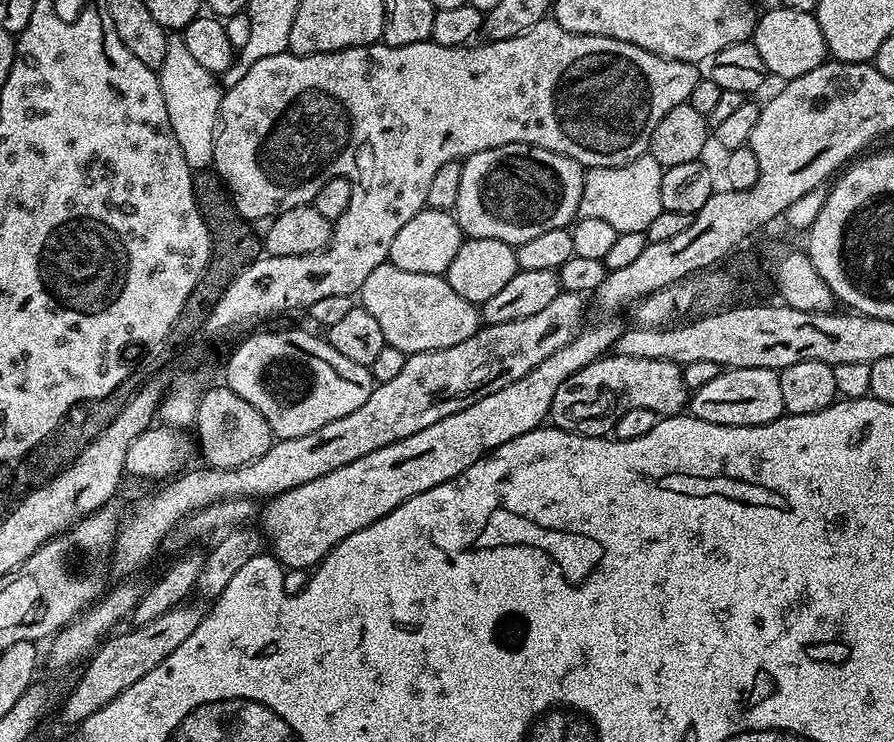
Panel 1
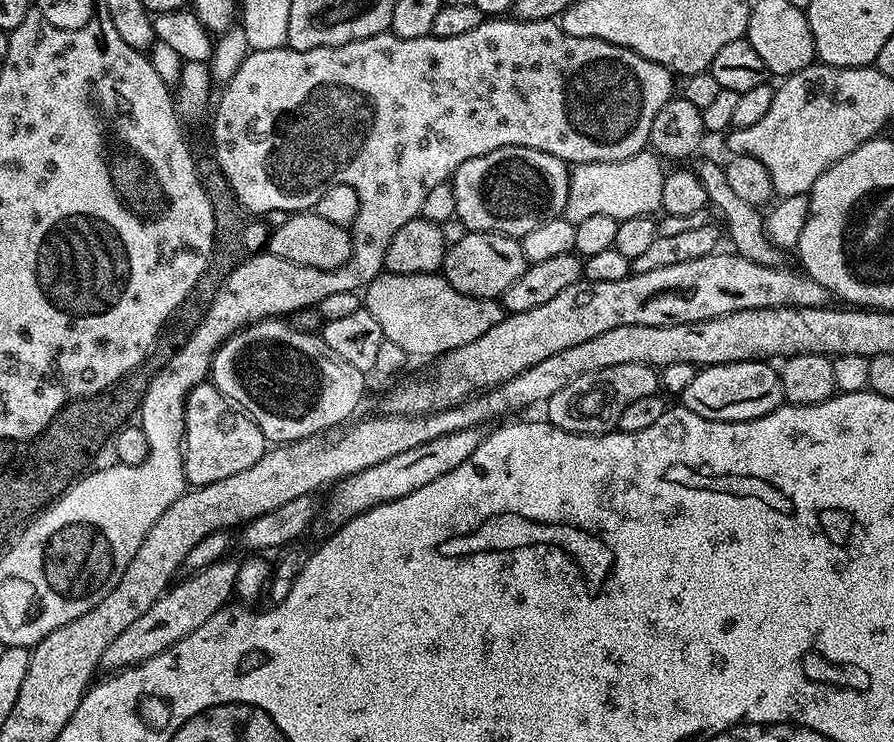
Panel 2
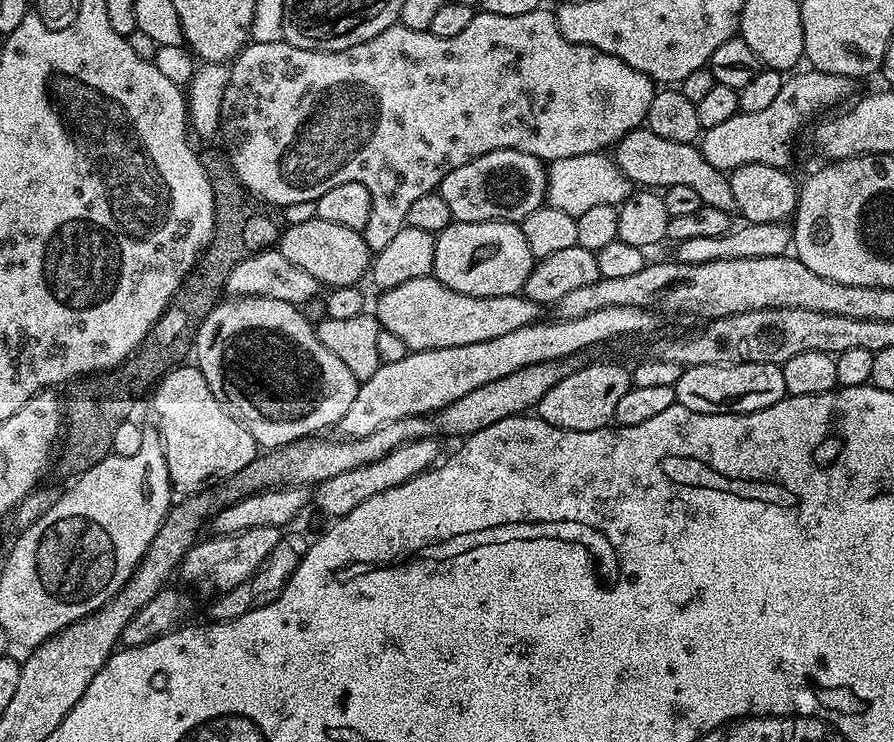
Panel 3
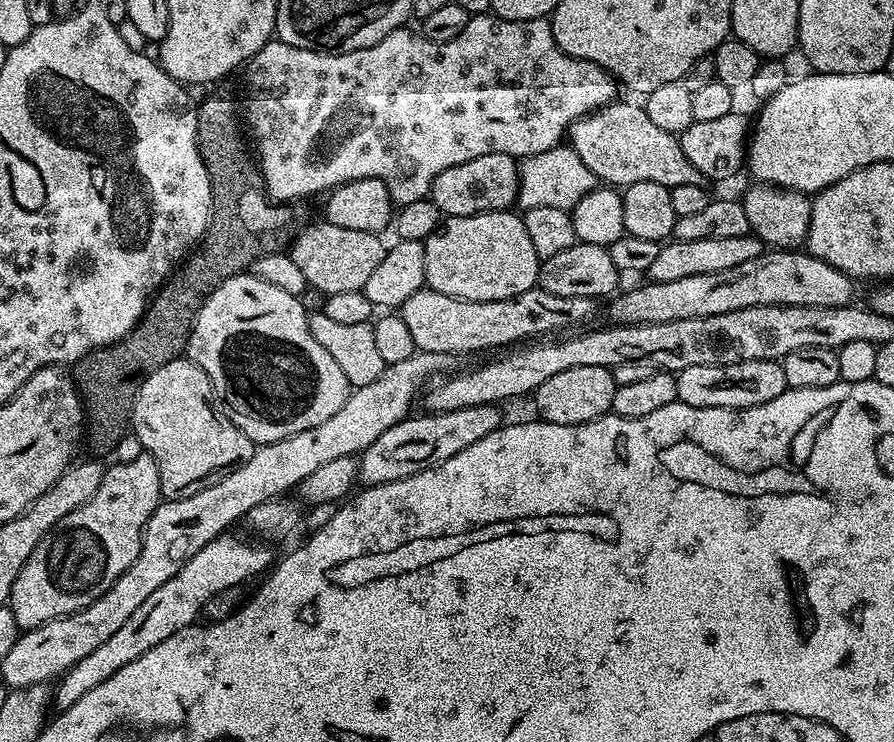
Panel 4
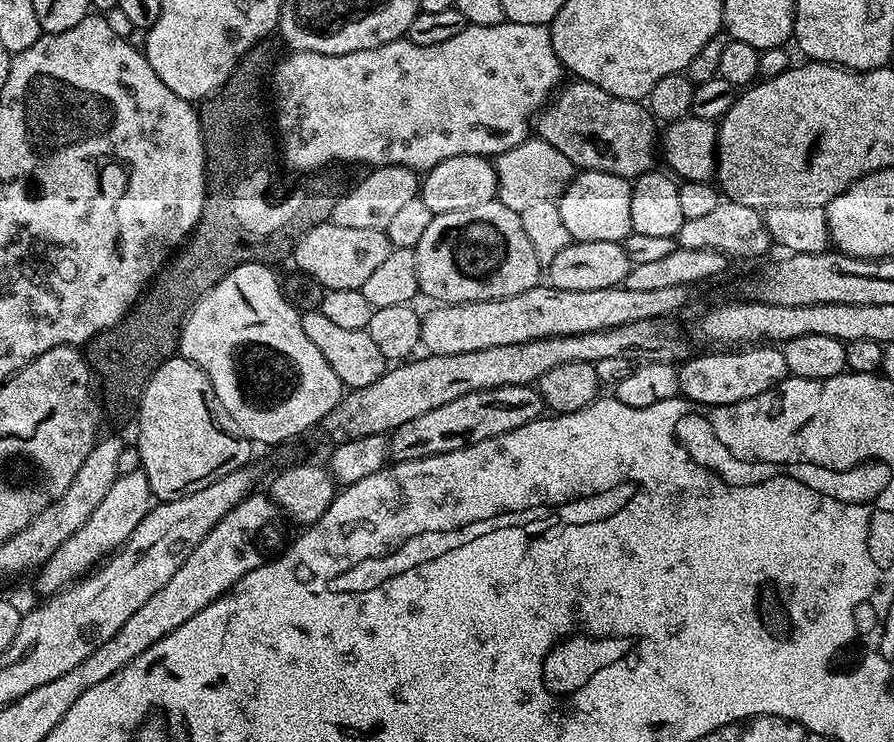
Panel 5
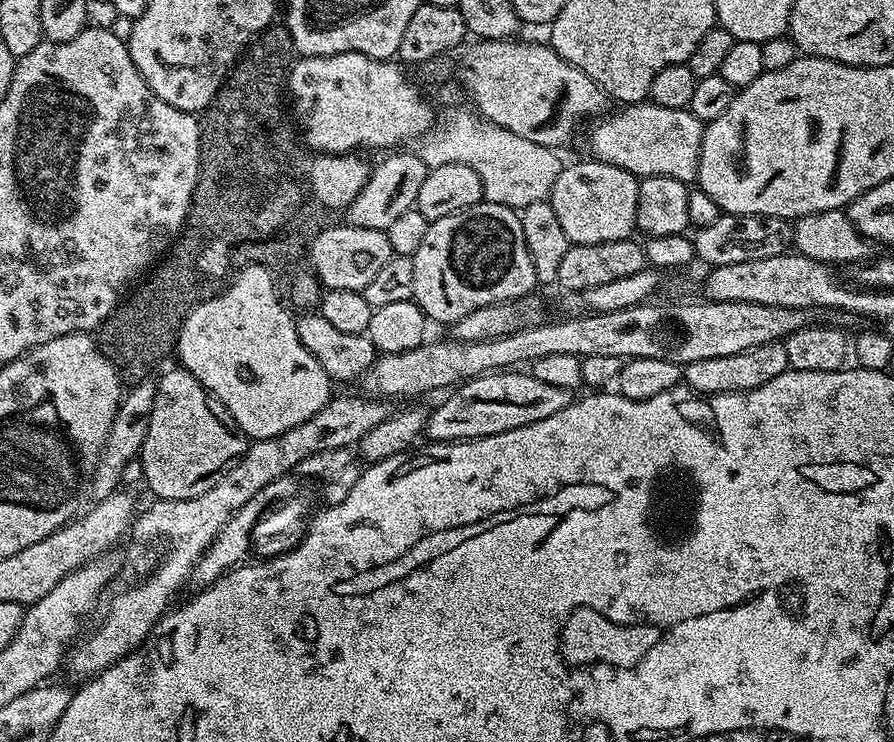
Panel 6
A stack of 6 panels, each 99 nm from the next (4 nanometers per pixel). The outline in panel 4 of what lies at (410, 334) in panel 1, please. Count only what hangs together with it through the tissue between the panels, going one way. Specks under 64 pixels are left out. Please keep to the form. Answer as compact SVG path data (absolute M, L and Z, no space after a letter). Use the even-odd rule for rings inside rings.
M425 286L406 298L406 302L398 309L398 315L410 330L416 350L434 354L461 354L484 352L487 348L504 350L533 338L545 337L542 335L546 332L560 334L563 328L575 329L572 328L575 324L591 318L592 307L594 301L590 298L562 298L562 294L550 294L539 286L526 290L526 294L518 294L513 300L490 302L450 298Z

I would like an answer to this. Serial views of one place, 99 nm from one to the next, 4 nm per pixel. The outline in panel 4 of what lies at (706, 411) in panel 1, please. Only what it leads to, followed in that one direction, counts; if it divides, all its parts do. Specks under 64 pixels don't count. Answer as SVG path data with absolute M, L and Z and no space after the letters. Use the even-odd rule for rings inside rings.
M740 360L737 364L722 366L686 366L686 370L675 373L676 398L679 403L689 404L695 408L749 408L762 406L770 398L778 398L788 387L783 363L774 360Z

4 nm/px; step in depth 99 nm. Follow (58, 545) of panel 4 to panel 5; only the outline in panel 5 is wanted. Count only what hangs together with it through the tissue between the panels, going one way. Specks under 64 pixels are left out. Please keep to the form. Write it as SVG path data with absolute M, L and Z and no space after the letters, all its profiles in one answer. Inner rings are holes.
M144 471L117 476L106 498L102 498L98 510L94 510L94 514L90 514L90 518L86 518L86 522L82 522L82 526L78 526L78 530L74 530L74 534L70 534L70 538L66 538L66 542L62 542L62 546L50 554L48 561L40 565L35 576L36 588L41 592L41 597L54 596L87 576L101 561L128 541L130 534L138 530L138 522L142 522L142 518L146 518L153 507L154 497Z

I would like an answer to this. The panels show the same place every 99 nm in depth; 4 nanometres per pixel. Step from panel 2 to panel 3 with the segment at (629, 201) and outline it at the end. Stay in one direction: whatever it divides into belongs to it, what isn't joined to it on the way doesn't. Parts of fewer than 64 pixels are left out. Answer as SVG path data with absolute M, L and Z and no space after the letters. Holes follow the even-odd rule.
M604 152L578 154L574 158L558 158L547 165L548 199L547 203L565 214L581 216L593 206L619 206L626 197L632 195L634 185L626 174Z

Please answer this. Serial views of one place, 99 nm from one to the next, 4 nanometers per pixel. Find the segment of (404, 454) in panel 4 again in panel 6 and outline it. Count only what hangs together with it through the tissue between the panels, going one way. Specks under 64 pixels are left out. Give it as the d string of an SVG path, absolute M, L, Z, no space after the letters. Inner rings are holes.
M528 370L487 372L485 376L475 376L453 387L447 396L448 400L428 413L426 436L429 441L477 440L502 434L506 430L518 430L518 426L530 426L530 422L542 422L542 418L558 414L558 410L574 399L569 389L538 382L538 378L534 378Z

